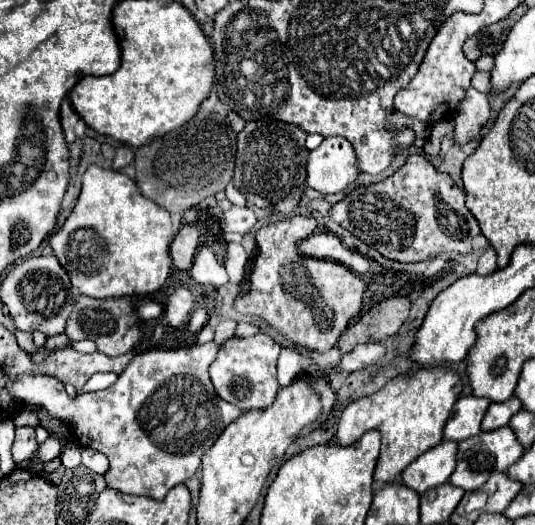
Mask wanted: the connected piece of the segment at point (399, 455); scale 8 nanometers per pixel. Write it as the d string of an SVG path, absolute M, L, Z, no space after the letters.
M446 366L414 368L412 372L392 378L376 394L358 398L352 404L348 404L338 424L336 442L352 444L364 432L378 430L382 434L382 450L374 470L374 480L380 484L394 482L410 462L414 462L420 454L442 442L444 424L460 392L462 392L462 380L454 370Z

